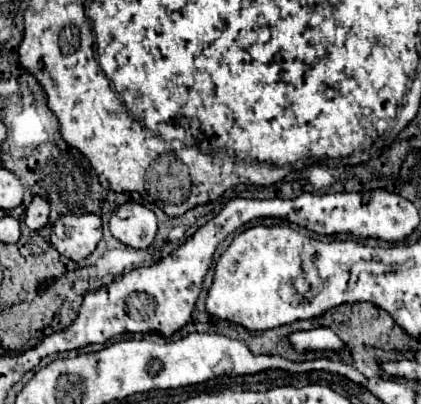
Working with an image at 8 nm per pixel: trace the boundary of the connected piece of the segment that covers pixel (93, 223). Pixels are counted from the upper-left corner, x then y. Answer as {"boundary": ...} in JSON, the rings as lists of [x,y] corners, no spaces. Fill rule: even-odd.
{"boundary":[[[94,213],[62,215],[54,221],[50,243],[72,261],[86,259],[102,239],[102,221]]]}

